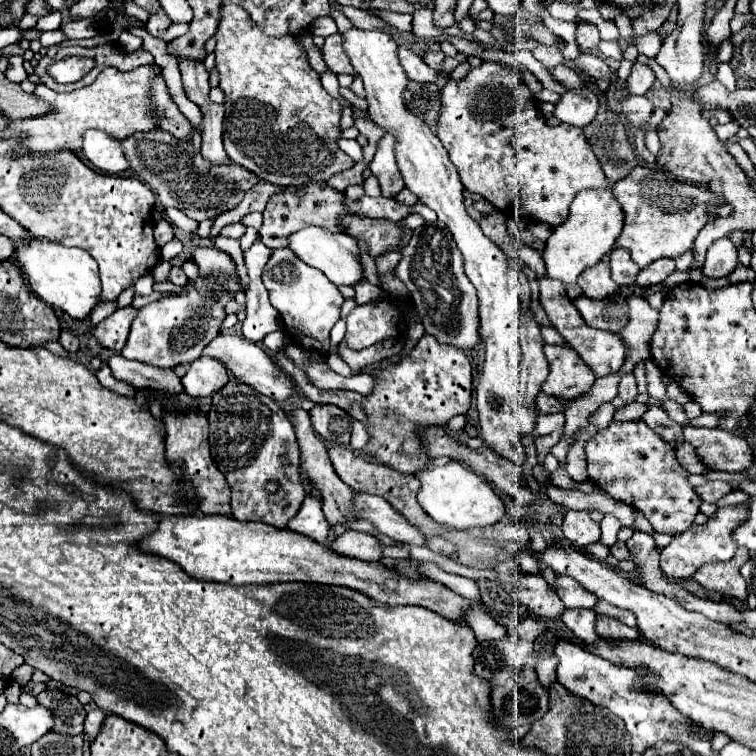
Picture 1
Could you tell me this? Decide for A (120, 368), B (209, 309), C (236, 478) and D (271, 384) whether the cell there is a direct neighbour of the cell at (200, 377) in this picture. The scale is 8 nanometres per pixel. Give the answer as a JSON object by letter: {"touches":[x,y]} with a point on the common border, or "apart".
{"A":{"touches":[181,384]},"B":{"touches":[195,359]},"C":{"touches":[221,388]},"D":{"touches":[219,361]}}

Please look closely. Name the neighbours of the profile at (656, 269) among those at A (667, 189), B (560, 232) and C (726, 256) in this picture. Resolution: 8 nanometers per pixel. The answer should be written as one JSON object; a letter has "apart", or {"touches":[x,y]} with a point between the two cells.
{"A":{"touches":[658,259]},"B":"apart","C":"apart"}

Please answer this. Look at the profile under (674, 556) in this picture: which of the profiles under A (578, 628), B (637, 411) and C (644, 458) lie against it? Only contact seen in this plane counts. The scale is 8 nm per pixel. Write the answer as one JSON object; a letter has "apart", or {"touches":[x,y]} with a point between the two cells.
{"A":"apart","B":"apart","C":{"touches":[683,531]}}

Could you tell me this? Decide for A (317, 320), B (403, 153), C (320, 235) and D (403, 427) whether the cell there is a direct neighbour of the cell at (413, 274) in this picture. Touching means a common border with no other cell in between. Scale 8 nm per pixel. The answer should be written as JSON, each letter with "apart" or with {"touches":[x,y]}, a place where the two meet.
{"A":"apart","B":{"touches":[469,281]},"C":"apart","D":{"touches":[444,343]}}

